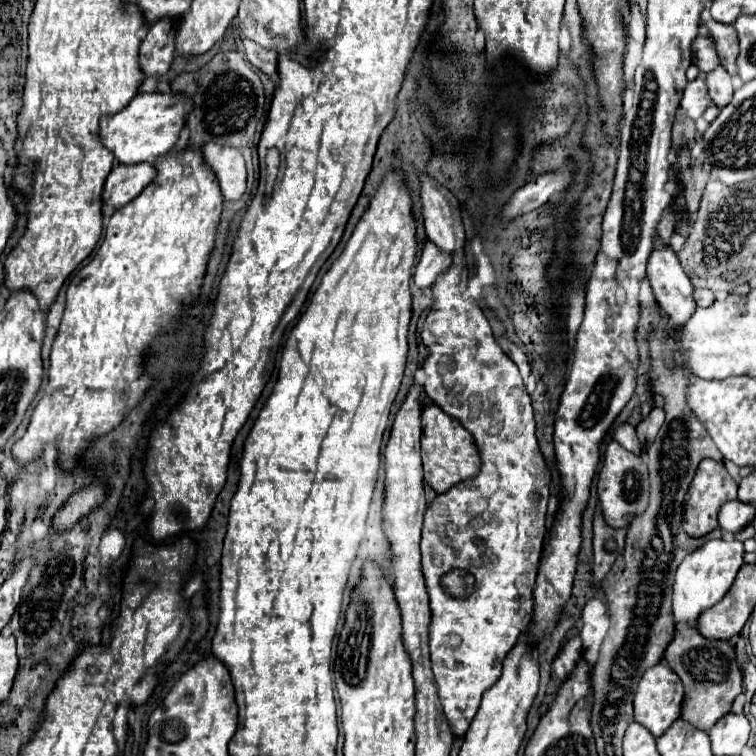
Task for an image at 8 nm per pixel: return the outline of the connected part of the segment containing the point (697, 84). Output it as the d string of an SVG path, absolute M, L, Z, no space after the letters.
M698 77L690 81L684 89L684 97L680 101L680 107L688 113L690 119L698 119L704 115L704 111L712 105L712 99L708 97L704 77Z

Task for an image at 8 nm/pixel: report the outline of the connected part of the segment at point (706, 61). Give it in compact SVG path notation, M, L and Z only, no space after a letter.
M696 37L696 41L692 43L692 51L694 51L694 63L700 67L700 71L708 73L720 65L716 45L710 37Z

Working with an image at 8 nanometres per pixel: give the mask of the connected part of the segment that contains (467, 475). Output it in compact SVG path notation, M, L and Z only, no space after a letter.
M430 405L422 411L422 463L424 479L436 493L446 493L452 485L468 481L480 473L480 451L476 449L472 433L438 405Z

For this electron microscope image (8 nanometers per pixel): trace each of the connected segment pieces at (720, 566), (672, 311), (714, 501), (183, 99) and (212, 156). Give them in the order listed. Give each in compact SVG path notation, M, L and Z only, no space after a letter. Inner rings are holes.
M708 539L694 553L690 553L678 567L674 579L674 619L680 621L696 621L696 617L718 603L730 585L736 579L738 569L744 565L744 543L738 539Z
M656 245L656 249L652 251L652 255L648 259L648 281L654 291L656 301L660 305L660 311L670 319L672 331L676 333L676 329L680 329L680 325L684 325L684 321L688 321L688 317L692 317L692 313L696 311L696 303L692 301L694 287L692 287L688 275L684 273L684 269L680 267L676 253L668 245Z
M704 459L698 469L696 469L696 475L690 483L690 489L688 489L688 499L686 499L686 505L684 505L684 531L690 535L690 537L702 537L706 533L710 533L712 529L718 527L718 509L726 503L726 501L732 501L736 499L736 489L738 489L738 483L730 477L730 473L726 471L726 467L714 459Z
M138 93L120 113L102 119L100 137L118 163L130 165L156 161L158 155L172 151L182 127L186 125L188 113L192 113L192 101L188 101L188 95L184 93Z
M208 143L202 147L206 165L214 171L226 201L238 201L246 191L246 163L238 149Z

